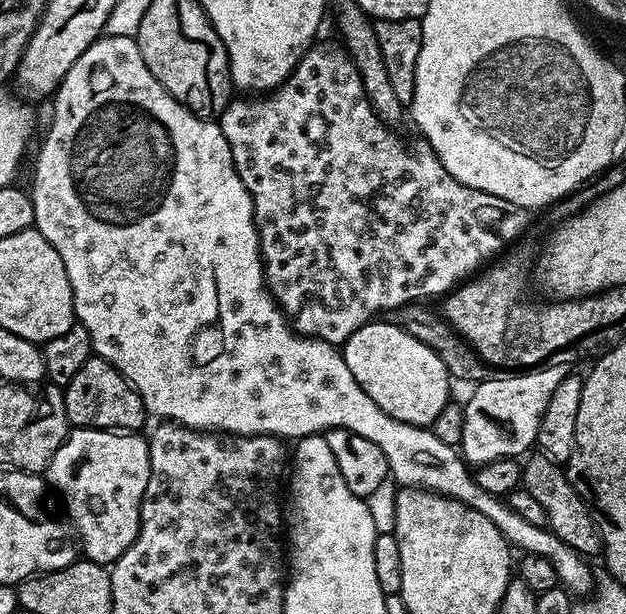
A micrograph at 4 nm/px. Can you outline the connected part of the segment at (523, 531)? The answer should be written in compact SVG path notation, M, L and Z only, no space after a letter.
M111 34L98 38L88 50L81 52L81 56L77 56L77 64L73 64L73 68L69 68L69 72L61 80L61 84L58 90L55 91L53 101L50 105L53 108L53 116L50 118L48 126L51 127L48 128L47 139L44 140L43 147L40 148L39 155L35 158L35 179L32 180L31 186L29 185L31 203L33 204L33 216L35 217L34 229L39 230L41 236L45 236L45 240L49 240L49 244L53 244L53 248L57 248L57 256L61 256L61 264L65 264L65 276L69 276L69 284L73 288L73 308L75 309L75 316L78 325L85 327L89 332L92 351L94 351L98 357L104 358L109 364L113 364L113 368L117 368L117 372L121 372L121 376L125 376L125 380L141 396L143 406L147 409L148 415L150 415L152 419L159 418L155 420L175 422L179 426L188 426L191 430L218 432L219 434L269 434L271 437L280 440L288 440L287 438L291 438L290 440L298 440L310 434L323 434L328 430L357 432L357 436L365 436L365 440L370 440L372 444L377 444L377 448L381 448L381 452L385 452L387 473L400 487L410 488L412 490L431 490L435 494L449 496L453 500L457 500L461 504L465 504L469 508L481 512L481 516L493 520L495 527L507 537L508 543L510 543L516 551L522 552L523 554L545 556L545 560L549 560L549 564L553 564L553 568L557 572L557 576L564 590L575 596L586 596L591 593L595 585L595 574L593 573L593 569L591 570L590 564L587 563L590 561L588 561L584 555L578 554L573 548L569 548L569 544L565 544L560 540L547 526L529 524L527 520L522 519L521 516L517 516L517 512L513 512L513 508L508 506L500 495L485 492L485 488L481 488L481 484L477 484L477 480L475 479L474 473L469 469L468 463L463 461L462 453L460 453L456 447L437 440L437 436L430 428L398 422L397 420L393 420L393 416L381 412L381 408L377 408L377 404L373 404L372 398L369 397L369 392L365 392L365 388L361 388L361 384L357 384L357 379L353 377L353 372L349 372L349 364L345 364L343 351L340 347L330 346L329 343L320 338L307 338L303 334L299 334L295 331L294 326L287 321L286 316L283 315L282 308L277 305L275 297L271 295L271 291L268 290L265 285L265 279L263 277L263 257L259 254L259 233L257 232L257 224L255 223L253 200L249 196L245 184L241 184L241 176L237 176L235 165L233 164L233 152L229 152L229 140L225 140L223 130L219 127L218 121L197 117L189 108L185 108L180 104L180 102L162 86L157 80L157 76L153 76L153 72L149 72L149 68L145 68L145 60L141 60L141 52L137 48L134 38L130 38L129 36L113 36Z

